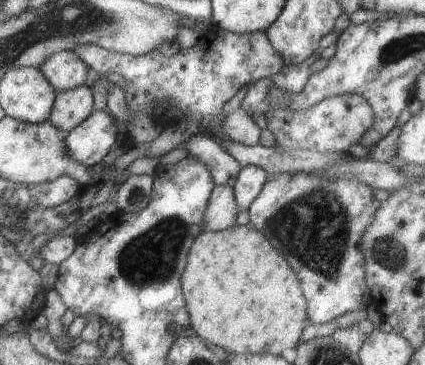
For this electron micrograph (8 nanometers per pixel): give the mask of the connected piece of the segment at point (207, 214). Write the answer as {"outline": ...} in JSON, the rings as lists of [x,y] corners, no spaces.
{"outline":[[[215,184],[204,210],[204,230],[218,231],[234,226],[239,211],[231,186]]]}

